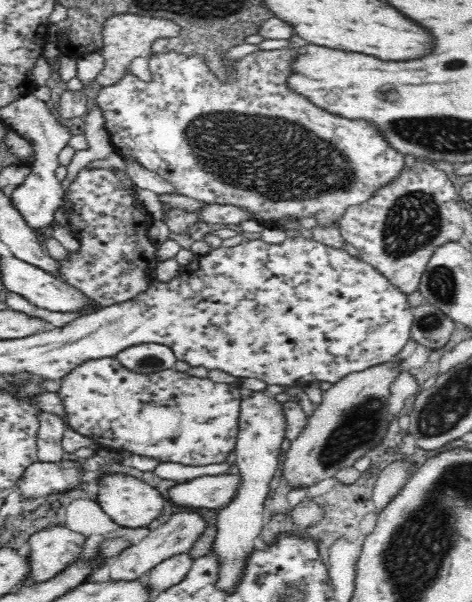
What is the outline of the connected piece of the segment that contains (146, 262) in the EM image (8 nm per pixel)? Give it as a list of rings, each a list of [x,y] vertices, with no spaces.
[[[89,165],[83,167],[77,173],[75,183],[67,187],[63,201],[71,219],[71,231],[81,247],[79,253],[69,253],[69,259],[55,261],[59,277],[87,293],[103,309],[123,305],[147,293],[159,265],[159,245],[155,245],[147,235],[155,219],[145,211],[135,195],[125,189],[115,171]]]

